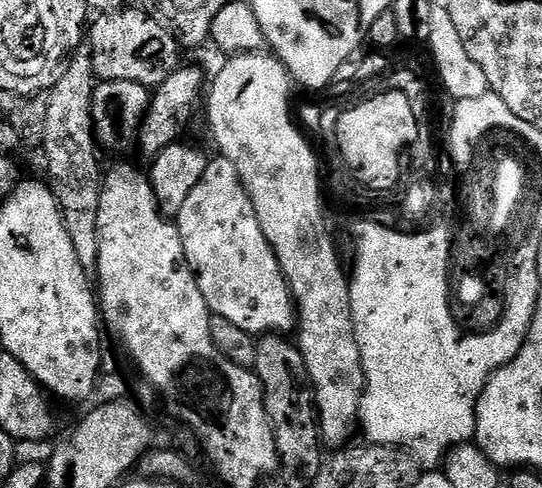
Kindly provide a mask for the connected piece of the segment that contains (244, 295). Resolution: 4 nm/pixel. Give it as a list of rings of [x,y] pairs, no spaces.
[[[214,156],[207,161],[204,176],[200,176],[200,184],[192,188],[184,208],[180,208],[176,225],[182,237],[186,259],[211,315],[229,320],[236,324],[236,328],[244,328],[244,332],[255,336],[286,336],[295,329],[296,307],[290,286],[260,228],[260,220],[256,220],[256,208],[252,208],[252,200],[242,187],[236,164],[232,164],[232,160]]]

